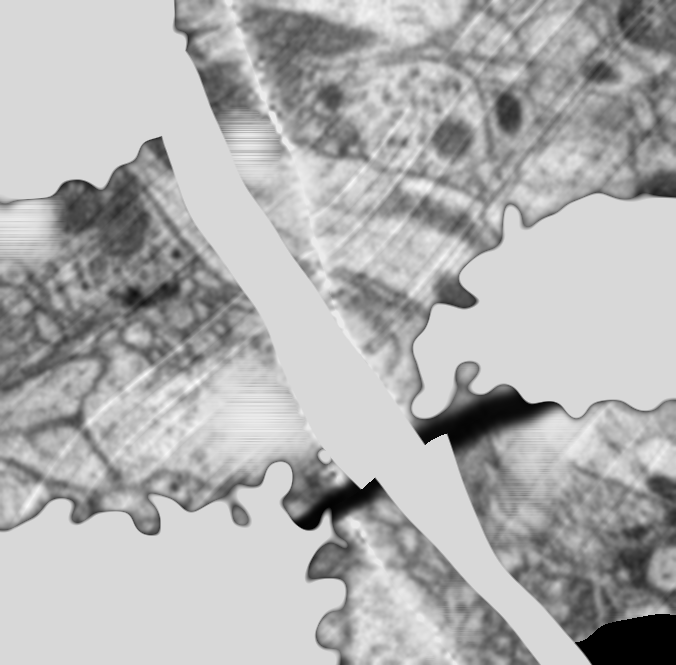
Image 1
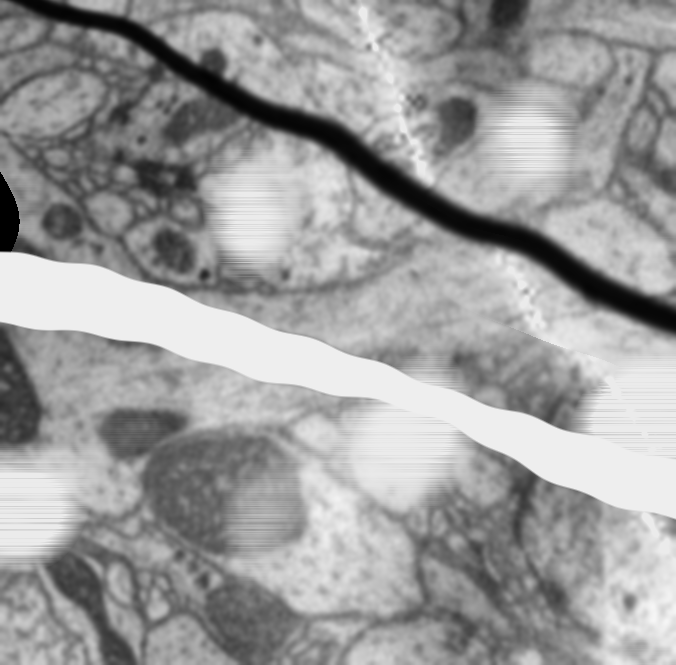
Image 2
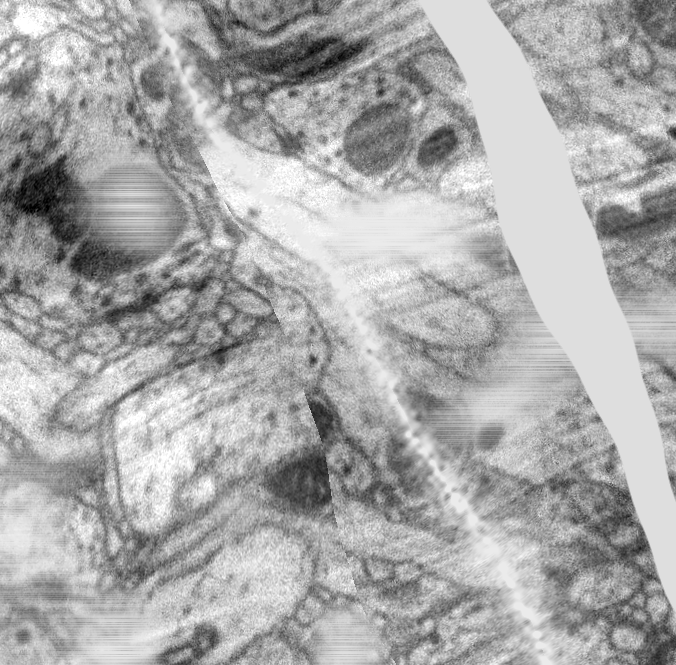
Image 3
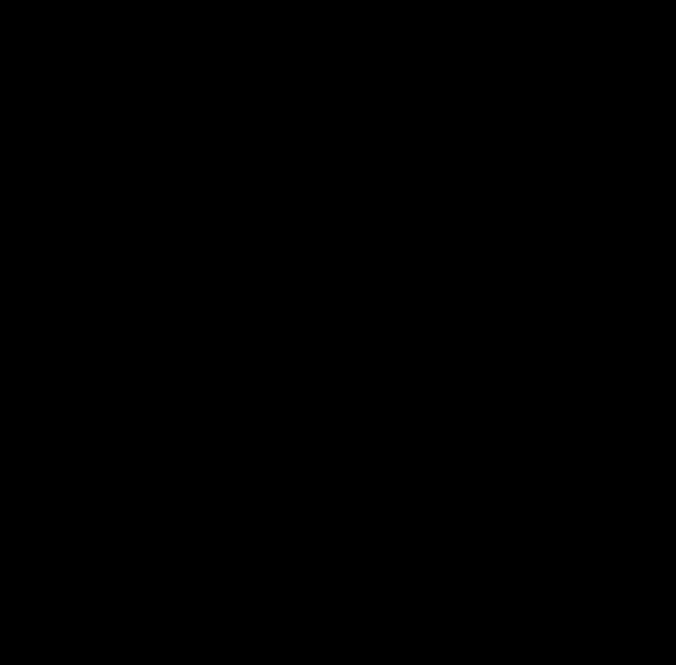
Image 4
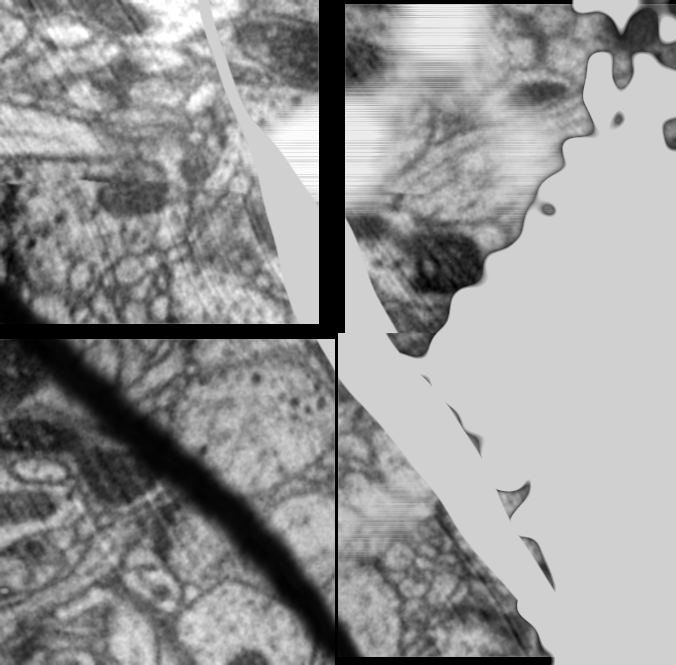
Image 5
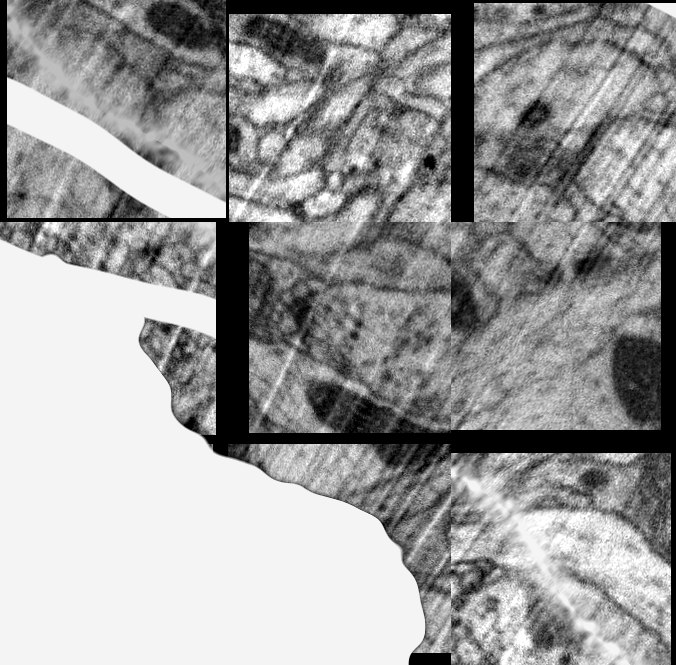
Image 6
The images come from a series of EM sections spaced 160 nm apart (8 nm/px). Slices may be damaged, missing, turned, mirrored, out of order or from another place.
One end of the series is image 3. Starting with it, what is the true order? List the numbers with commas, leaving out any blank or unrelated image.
3, 1, 6, 5, 2

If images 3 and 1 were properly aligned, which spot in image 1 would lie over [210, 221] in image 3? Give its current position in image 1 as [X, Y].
[178, 228]

